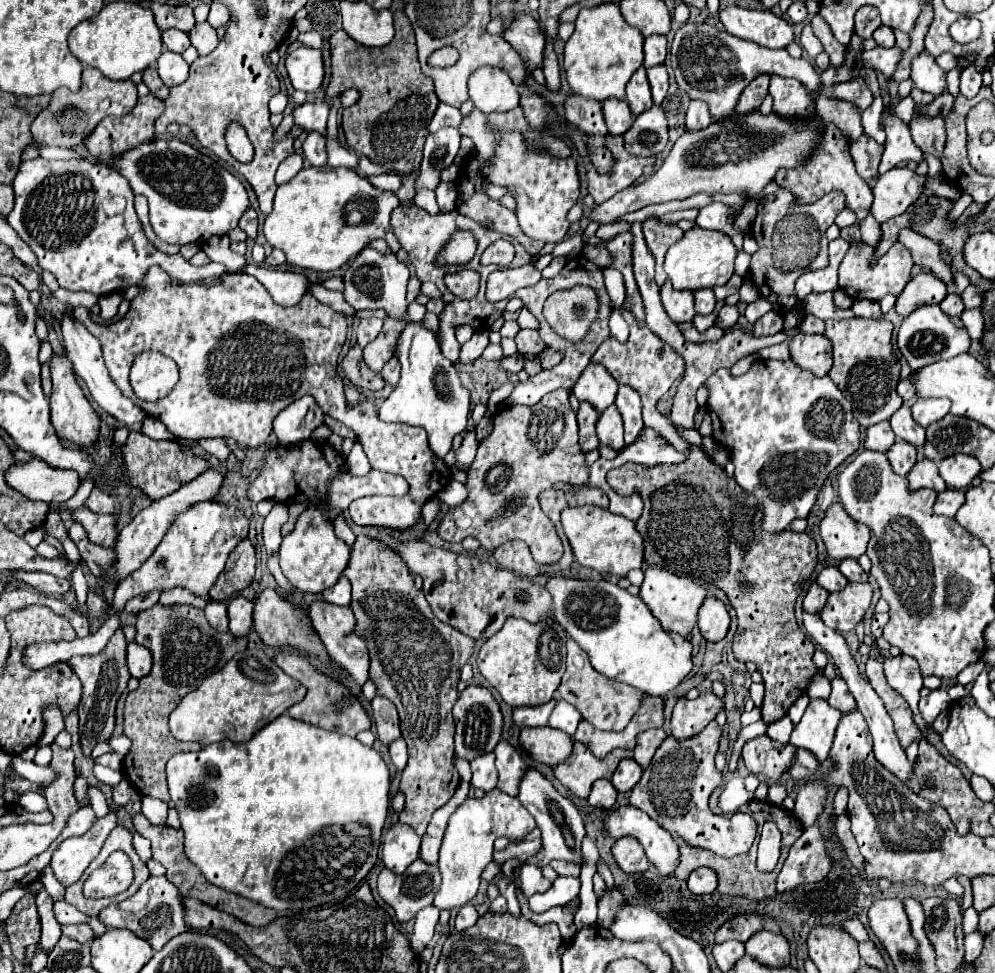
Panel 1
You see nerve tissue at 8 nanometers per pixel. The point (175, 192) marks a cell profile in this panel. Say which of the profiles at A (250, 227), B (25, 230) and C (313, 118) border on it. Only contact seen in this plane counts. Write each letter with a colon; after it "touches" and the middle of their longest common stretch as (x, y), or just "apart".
A: touches (243, 215)
B: touches (122, 175)
C: apart

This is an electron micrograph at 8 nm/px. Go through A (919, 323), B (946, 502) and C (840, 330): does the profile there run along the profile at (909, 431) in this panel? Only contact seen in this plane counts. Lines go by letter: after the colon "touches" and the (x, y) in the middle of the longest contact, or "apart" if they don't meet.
A: apart
B: apart
C: touches (895, 411)

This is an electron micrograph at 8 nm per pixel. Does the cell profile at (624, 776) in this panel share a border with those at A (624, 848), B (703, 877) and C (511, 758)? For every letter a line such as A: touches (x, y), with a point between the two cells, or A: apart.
A: apart
B: apart
C: apart

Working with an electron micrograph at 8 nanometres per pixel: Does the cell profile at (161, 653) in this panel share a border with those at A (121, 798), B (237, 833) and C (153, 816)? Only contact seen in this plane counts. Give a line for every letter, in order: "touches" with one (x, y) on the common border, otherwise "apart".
A: touches (132, 784)
B: touches (165, 771)
C: touches (154, 797)

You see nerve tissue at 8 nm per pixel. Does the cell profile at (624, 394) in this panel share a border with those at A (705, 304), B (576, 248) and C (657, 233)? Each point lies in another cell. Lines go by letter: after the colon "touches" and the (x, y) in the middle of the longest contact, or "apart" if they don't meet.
A: apart
B: apart
C: apart

